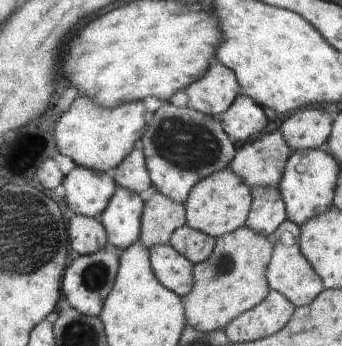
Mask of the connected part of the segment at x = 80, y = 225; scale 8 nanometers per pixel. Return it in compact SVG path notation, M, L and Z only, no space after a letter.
M74 215L70 223L72 251L75 256L96 253L108 246L103 222L85 215Z

